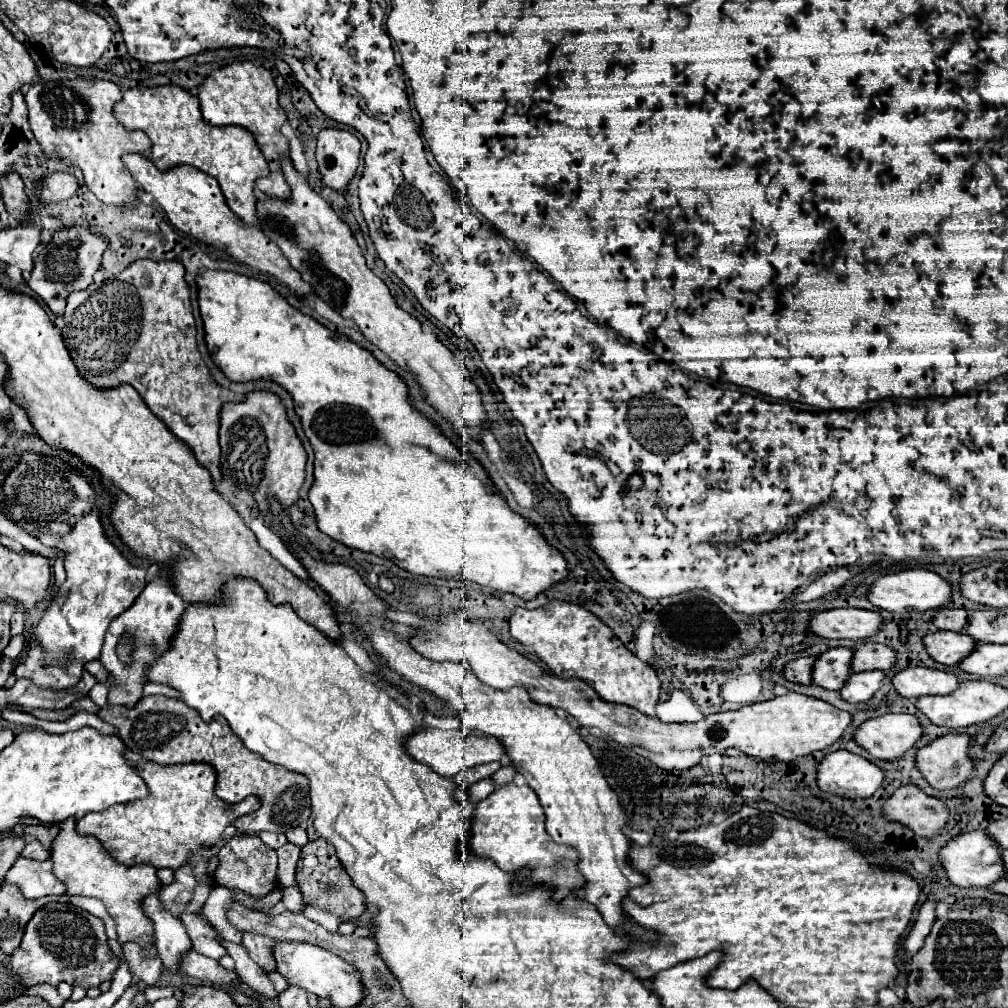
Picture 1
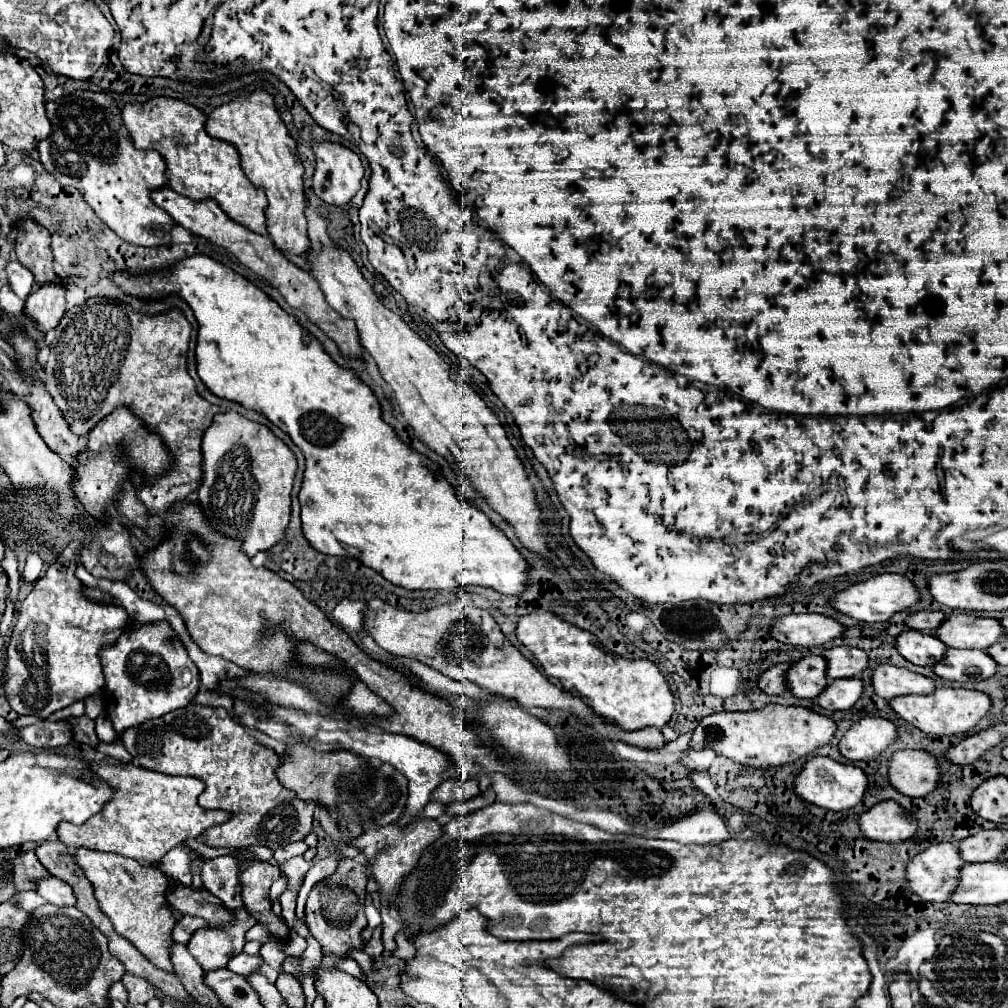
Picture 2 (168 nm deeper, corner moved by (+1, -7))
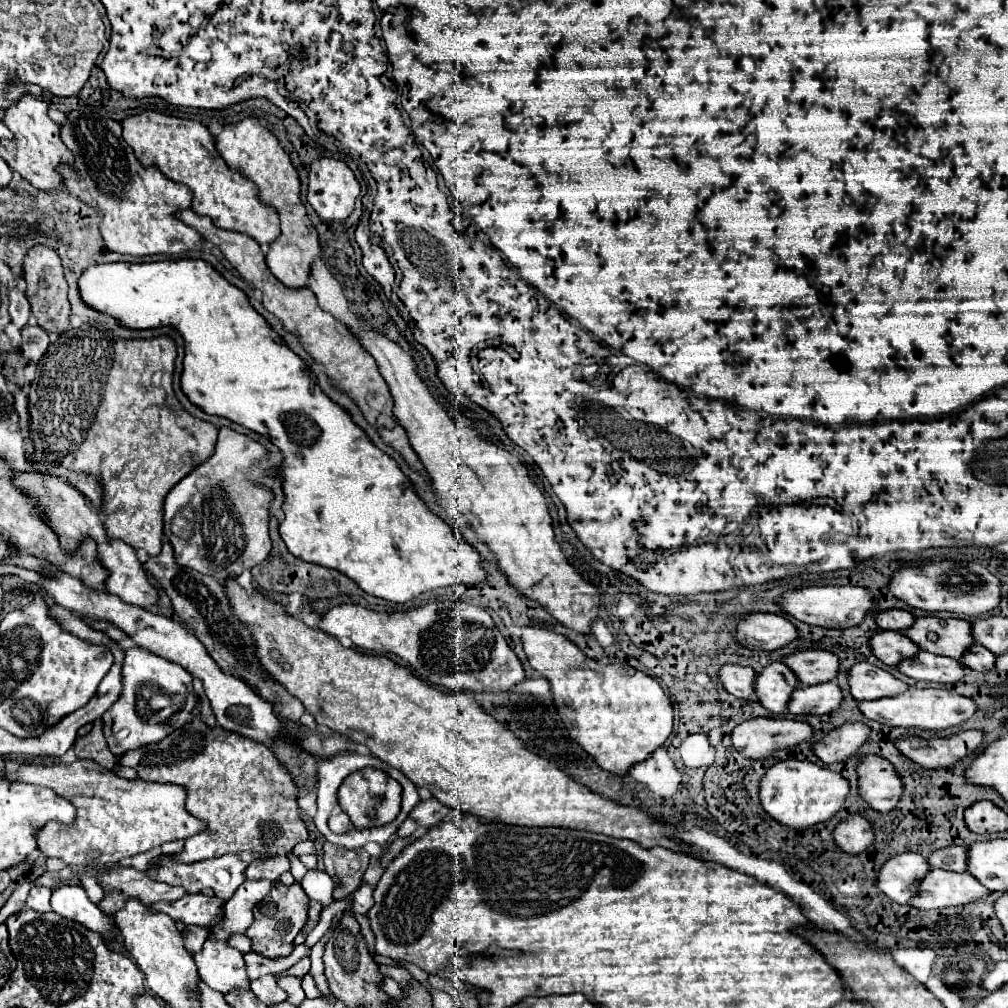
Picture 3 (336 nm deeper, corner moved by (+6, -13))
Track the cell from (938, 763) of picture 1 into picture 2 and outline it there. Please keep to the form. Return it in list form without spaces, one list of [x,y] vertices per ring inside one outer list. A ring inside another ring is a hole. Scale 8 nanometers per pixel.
[[[895,751],[889,759],[889,783],[907,797],[931,793],[939,779],[937,761],[925,751]]]

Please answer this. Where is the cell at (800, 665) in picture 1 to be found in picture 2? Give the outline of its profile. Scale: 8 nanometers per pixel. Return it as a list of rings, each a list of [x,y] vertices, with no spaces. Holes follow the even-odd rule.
[[[777,663],[773,667],[769,667],[767,671],[763,671],[757,679],[757,685],[761,691],[769,693],[769,695],[783,695],[787,693],[787,681],[785,681],[785,671],[789,669],[787,663]]]

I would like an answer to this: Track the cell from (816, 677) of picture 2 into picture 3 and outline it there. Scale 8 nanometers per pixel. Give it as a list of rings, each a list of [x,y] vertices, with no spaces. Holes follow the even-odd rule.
[[[782,661],[764,667],[756,679],[758,701],[772,713],[784,713],[788,709],[792,693],[800,687],[798,675]]]

